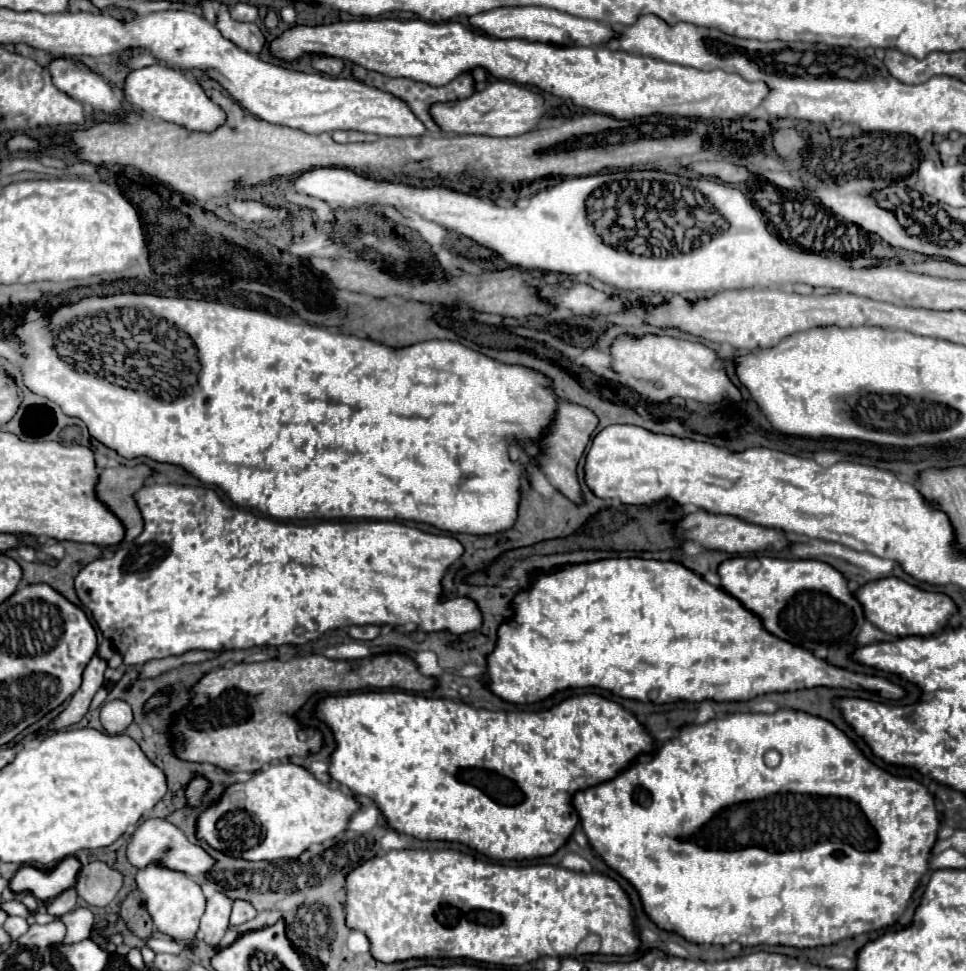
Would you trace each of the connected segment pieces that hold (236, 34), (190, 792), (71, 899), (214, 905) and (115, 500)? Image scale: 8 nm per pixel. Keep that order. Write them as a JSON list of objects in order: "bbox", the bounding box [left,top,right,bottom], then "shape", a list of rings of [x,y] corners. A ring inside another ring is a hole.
[{"bbox":[215,3,265,53],"shape":[[[219,3],[215,27],[221,31],[221,35],[225,39],[233,41],[237,47],[241,47],[249,53],[259,53],[265,47],[265,37],[259,31],[259,27],[255,23],[235,21],[231,17],[231,5],[227,5],[227,3]]]},{"bbox":[185,773,211,807],"shape":[[[195,773],[185,789],[185,799],[187,799],[187,805],[189,807],[199,807],[203,803],[203,797],[205,793],[211,789],[211,781],[201,775],[201,773]]]},{"bbox":[47,889,77,917],"shape":[[[67,889],[65,893],[57,895],[55,899],[51,899],[47,903],[47,913],[55,915],[55,917],[61,917],[61,915],[73,911],[75,905],[77,905],[77,893],[75,893],[75,889]]]},{"bbox":[199,893,233,947],"shape":[[[215,893],[207,899],[207,909],[201,917],[199,933],[203,935],[203,941],[211,947],[217,947],[221,937],[227,931],[229,925],[229,913],[231,913],[233,901],[225,893]]]},{"bbox":[97,463,155,549],"shape":[[[139,463],[135,467],[127,467],[127,465],[107,467],[99,473],[97,495],[101,497],[101,501],[105,501],[105,505],[109,505],[109,509],[113,509],[113,513],[117,513],[117,517],[121,517],[127,529],[125,541],[121,545],[115,545],[113,549],[121,549],[137,535],[141,535],[145,521],[135,501],[135,493],[143,489],[153,475],[155,471],[145,463]]]}]

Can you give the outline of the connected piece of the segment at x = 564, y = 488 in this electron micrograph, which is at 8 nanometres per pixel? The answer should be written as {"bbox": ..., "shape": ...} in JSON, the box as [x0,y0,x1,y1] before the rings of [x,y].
{"bbox":[539,401,599,505],"shape":[[[559,401],[557,419],[553,421],[551,431],[543,439],[545,455],[539,457],[539,469],[549,471],[549,483],[577,505],[585,503],[583,493],[581,493],[581,481],[577,477],[577,463],[583,457],[587,445],[591,443],[591,437],[593,437],[593,431],[597,429],[597,425],[599,425],[599,419],[595,417],[595,413],[591,409],[573,405],[567,401]]]}

